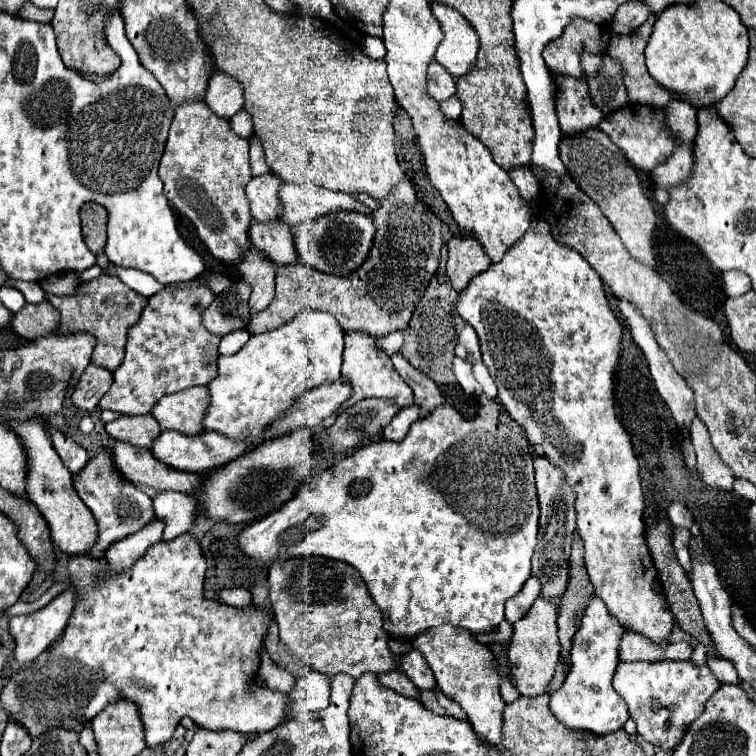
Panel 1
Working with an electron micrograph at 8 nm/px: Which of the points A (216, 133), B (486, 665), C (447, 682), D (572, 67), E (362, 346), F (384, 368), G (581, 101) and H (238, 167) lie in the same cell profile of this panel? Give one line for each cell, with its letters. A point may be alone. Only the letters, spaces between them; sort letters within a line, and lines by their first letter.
A H
B C
D
E F
G

